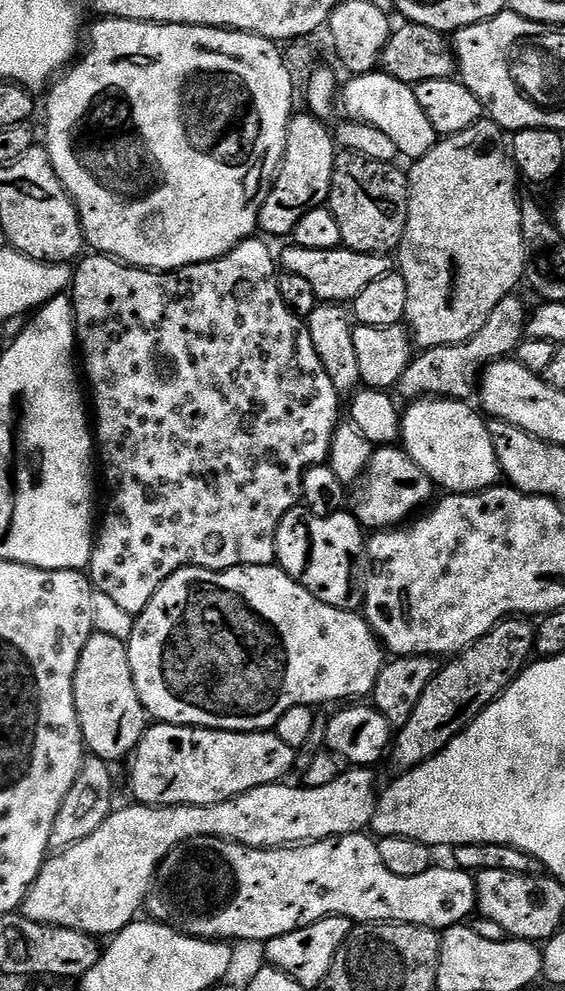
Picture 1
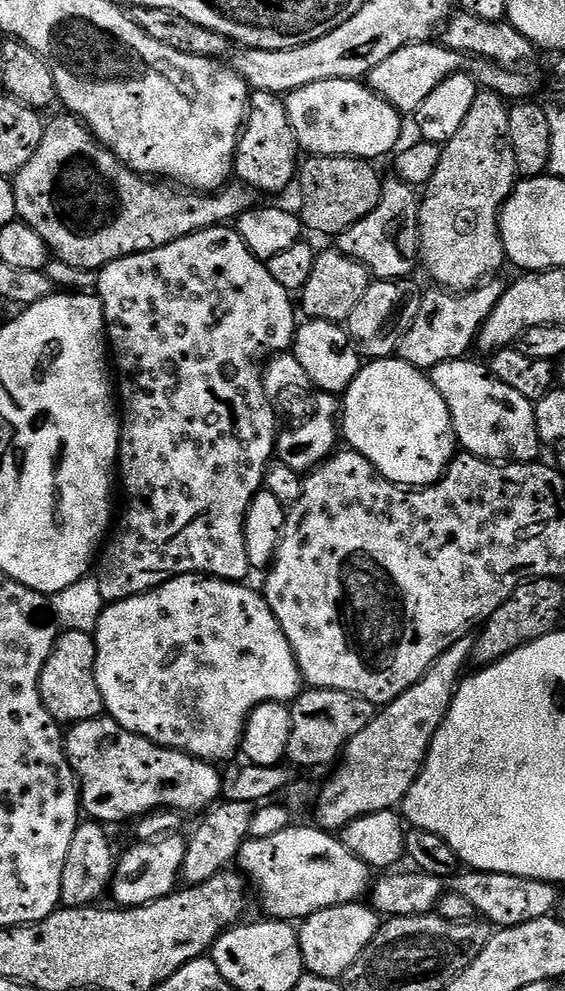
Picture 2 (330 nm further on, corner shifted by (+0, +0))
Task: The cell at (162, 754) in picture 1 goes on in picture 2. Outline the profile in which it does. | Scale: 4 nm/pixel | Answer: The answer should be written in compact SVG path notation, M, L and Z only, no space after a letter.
M101 718L99 720L83 720L77 724L71 725L66 732L66 747L68 750L68 760L72 763L72 770L76 773L76 778L82 793L82 808L91 819L97 822L103 822L105 825L112 826L115 820L132 820L147 816L153 812L161 810L171 810L177 814L184 812L200 812L211 809L213 805L221 799L222 796L222 772L219 772L215 763L200 760L196 756L190 756L186 752L179 752L177 748L163 748L161 744L150 742L130 730L126 730L122 725L111 718Z

